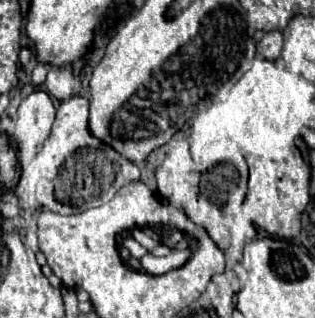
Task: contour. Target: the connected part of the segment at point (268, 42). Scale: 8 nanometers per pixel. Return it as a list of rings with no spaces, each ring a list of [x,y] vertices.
[[[267,31],[263,35],[263,39],[259,41],[259,53],[263,55],[263,59],[275,61],[275,59],[279,59],[279,55],[283,51],[283,43],[285,43],[285,39],[279,31]]]

